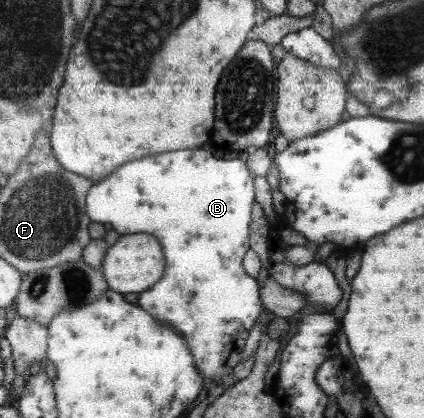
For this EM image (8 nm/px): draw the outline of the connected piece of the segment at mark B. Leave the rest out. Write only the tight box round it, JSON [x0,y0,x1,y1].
[87,150,263,390]

